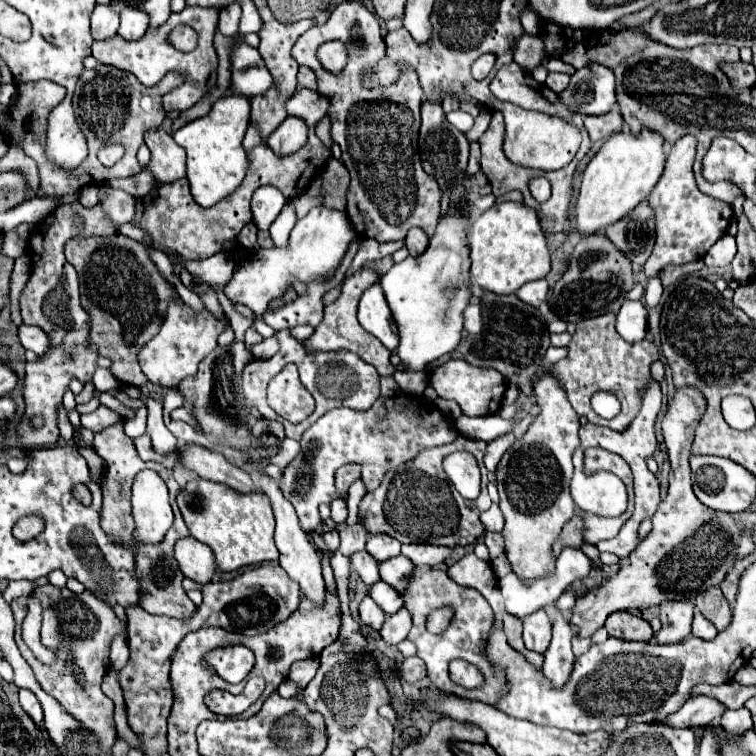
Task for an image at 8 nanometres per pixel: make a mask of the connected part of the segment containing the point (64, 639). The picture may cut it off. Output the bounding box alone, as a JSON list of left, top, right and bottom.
[10,585,122,751]

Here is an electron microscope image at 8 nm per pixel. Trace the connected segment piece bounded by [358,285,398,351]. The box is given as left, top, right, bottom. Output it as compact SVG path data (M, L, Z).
M380 285L368 287L362 295L358 305L358 321L370 335L382 341L382 345L390 351L398 347L398 333L392 331L392 313L388 309Z

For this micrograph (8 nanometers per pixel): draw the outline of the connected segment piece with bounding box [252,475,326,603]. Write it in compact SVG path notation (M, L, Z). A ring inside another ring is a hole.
M252 475L254 483L260 491L264 491L270 497L272 509L274 509L274 517L276 517L276 547L280 551L280 567L290 575L290 579L294 579L300 585L300 591L308 597L314 599L316 603L322 603L324 599L324 579L322 579L322 569L320 569L320 557L316 547L308 541L308 537L304 535L304 531L298 527L298 515L294 511L294 507L290 507L290 503L286 503L286 499L282 499L282 493L278 493L278 481L270 481L266 479L266 475Z

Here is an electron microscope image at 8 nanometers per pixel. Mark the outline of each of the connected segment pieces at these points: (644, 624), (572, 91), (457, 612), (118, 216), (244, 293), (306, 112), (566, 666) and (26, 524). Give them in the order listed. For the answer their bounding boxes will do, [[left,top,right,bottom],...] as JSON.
[[604,611,654,641],[560,63,616,115],[402,569,502,705],[98,185,136,223],[224,205,356,339],[286,89,330,127],[544,605,574,687],[12,517,42,539]]

